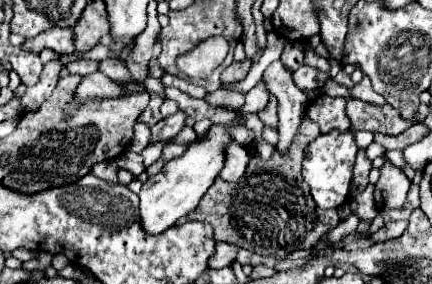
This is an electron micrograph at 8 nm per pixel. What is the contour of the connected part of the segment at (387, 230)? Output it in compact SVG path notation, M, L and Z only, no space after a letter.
M389 221L385 223L377 233L373 233L373 241L387 241L387 239L397 239L399 235L403 235L403 231L407 229L407 221Z

